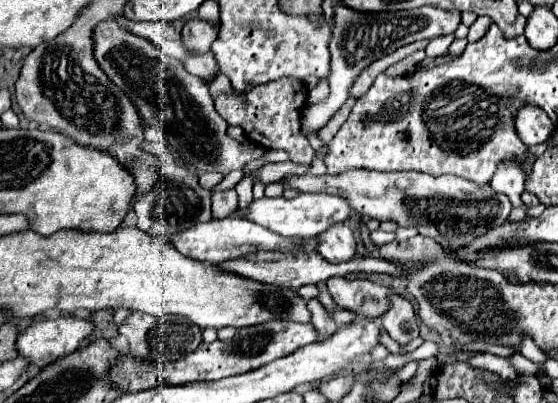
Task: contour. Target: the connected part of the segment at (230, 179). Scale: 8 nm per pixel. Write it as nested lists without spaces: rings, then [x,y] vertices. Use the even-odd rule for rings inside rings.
[[[232,172],[232,174],[230,174],[230,176],[226,176],[226,178],[224,178],[220,184],[216,184],[216,186],[214,186],[210,192],[214,194],[214,192],[226,190],[226,188],[234,188],[234,186],[240,182],[240,178],[242,178],[242,176],[244,176],[242,172]]]

